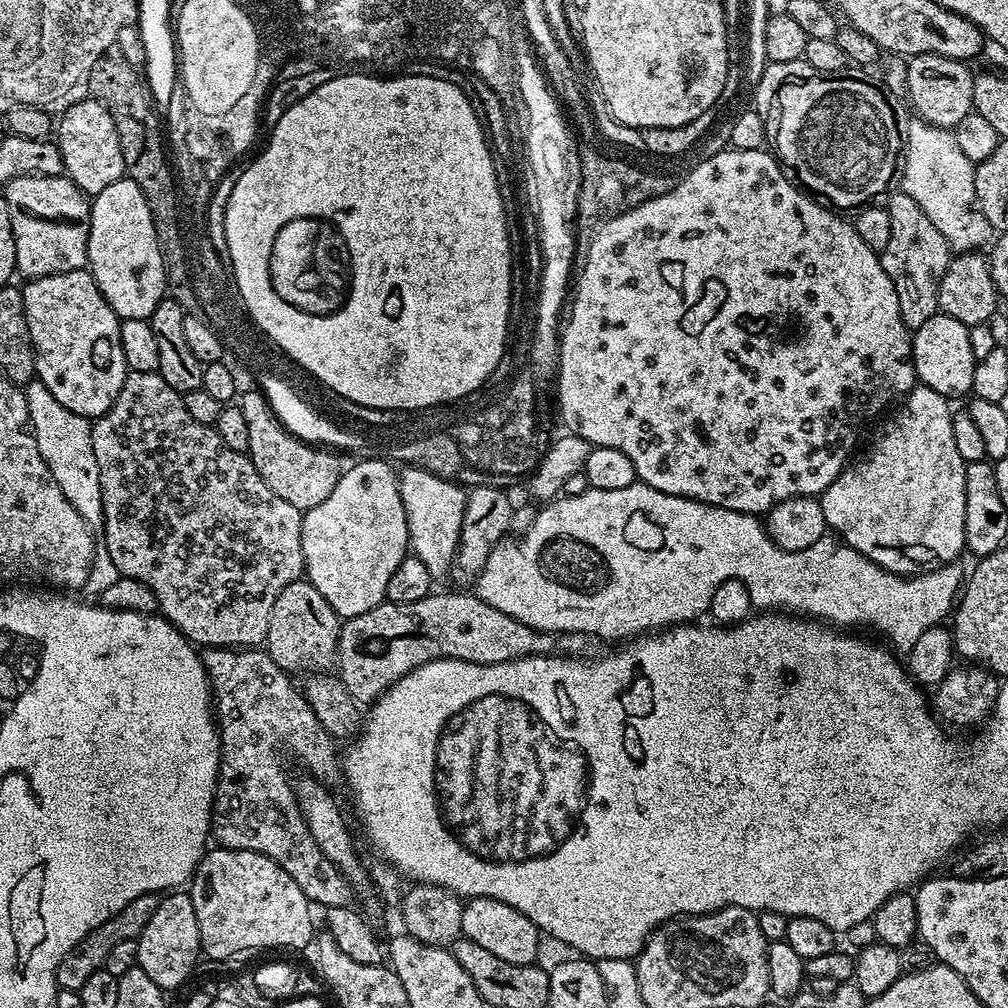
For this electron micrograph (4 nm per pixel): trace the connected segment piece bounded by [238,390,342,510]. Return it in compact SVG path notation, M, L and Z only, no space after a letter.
M253 390L239 397L238 407L246 418L246 427L250 434L250 446L247 456L254 462L254 470L262 474L262 482L278 494L278 498L290 502L290 506L307 510L326 502L330 490L338 486L342 464L331 451L320 446L304 443L291 433L276 416L270 402L259 390Z

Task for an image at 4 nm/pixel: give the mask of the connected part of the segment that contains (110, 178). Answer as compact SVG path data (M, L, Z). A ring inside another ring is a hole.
M83 98L77 104L69 103L54 128L54 143L62 154L64 175L91 198L102 194L106 186L125 179L124 159L122 158L122 142L118 142L118 130L114 126L114 118L104 104L91 98Z

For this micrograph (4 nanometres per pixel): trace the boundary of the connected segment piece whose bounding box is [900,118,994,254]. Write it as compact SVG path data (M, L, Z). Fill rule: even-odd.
M919 118L912 119L904 130L904 157L900 170L901 191L909 194L925 211L930 222L946 238L949 249L956 254L977 251L989 245L994 233L986 216L975 204L975 165L958 147L951 129L935 127Z

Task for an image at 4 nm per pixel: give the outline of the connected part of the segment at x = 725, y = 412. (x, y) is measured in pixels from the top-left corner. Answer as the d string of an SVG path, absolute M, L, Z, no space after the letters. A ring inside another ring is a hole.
M727 150L728 152L716 152L709 160L704 160L696 169L689 171L680 184L670 190L669 193L644 201L640 205L628 208L617 213L609 219L605 219L599 225L600 229L591 237L589 257L586 268L582 270L575 281L574 289L574 314L566 326L564 332L559 333L560 338L560 369L557 390L559 392L559 419L564 419L564 424L569 433L586 438L598 448L613 448L622 450L630 462L634 462L634 470L639 483L649 484L654 490L671 496L681 496L687 500L697 500L703 504L712 504L716 508L725 508L735 512L749 514L766 514L778 502L786 502L795 496L819 497L821 492L842 474L842 470L848 467L852 451L860 440L860 431L875 418L879 412L887 413L901 398L907 396L911 388L916 387L916 371L912 365L912 338L910 329L902 322L902 314L898 306L898 294L894 290L894 282L882 270L882 262L878 253L870 250L862 238L858 238L855 227L843 220L843 215L837 214L832 208L818 206L806 194L802 194L784 176L779 164L776 163L775 155L768 150Z

